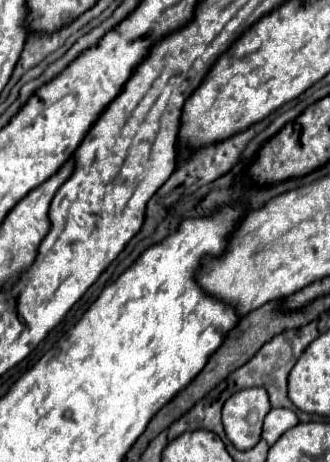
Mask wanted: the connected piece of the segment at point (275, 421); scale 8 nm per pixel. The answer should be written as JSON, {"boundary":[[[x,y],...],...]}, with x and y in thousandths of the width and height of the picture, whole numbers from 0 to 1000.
{"boundary":[[[824,885],[800,907],[794,950],[812,955],[812,963],[830,963],[873,929],[897,924],[903,916],[909,911],[885,885]]]}

